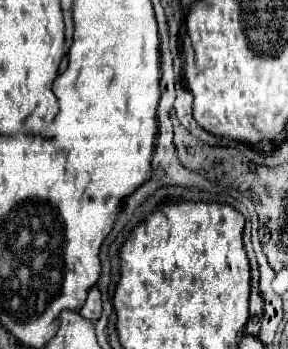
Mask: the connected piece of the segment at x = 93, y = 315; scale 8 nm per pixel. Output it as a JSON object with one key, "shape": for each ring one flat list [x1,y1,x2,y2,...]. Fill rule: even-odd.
{"shape":[[92,287,88,289,88,297,86,297,86,303,84,307,78,311,82,317,86,317,88,321,98,321,100,313,102,313,102,301,100,301,100,291,98,287]]}

